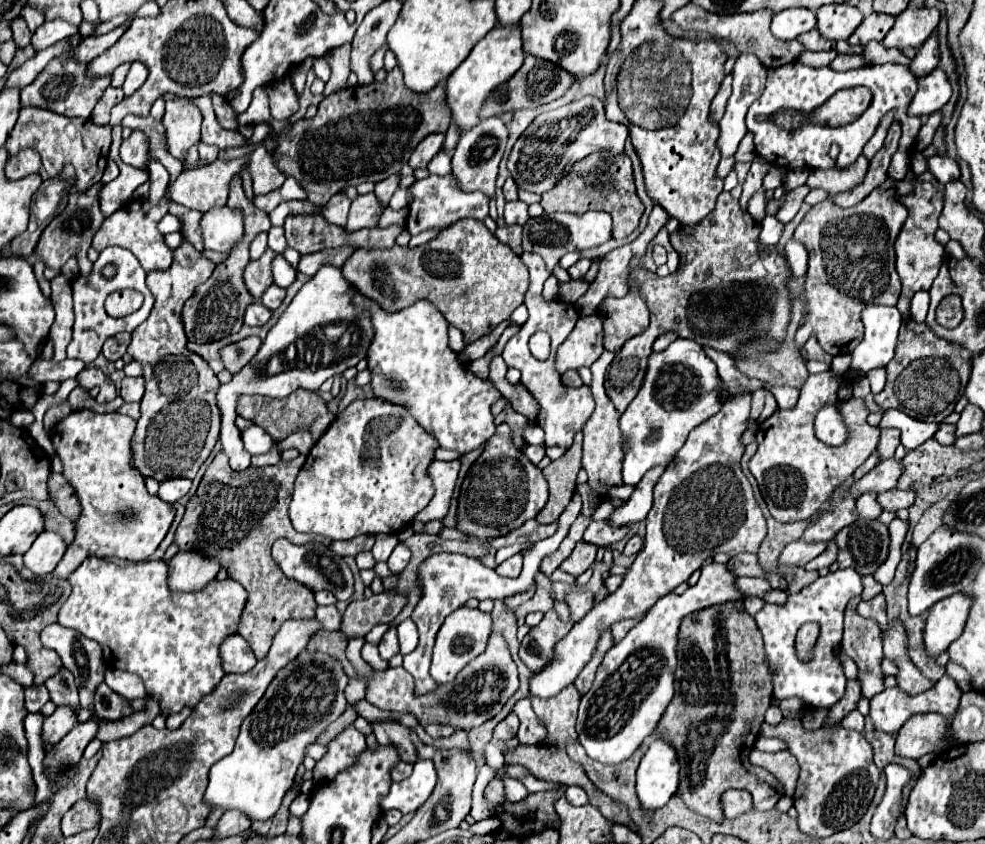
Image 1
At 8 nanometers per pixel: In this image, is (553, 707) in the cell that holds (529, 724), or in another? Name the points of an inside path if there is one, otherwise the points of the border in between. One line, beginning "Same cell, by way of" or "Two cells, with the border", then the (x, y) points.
Two cells, with the border (530, 698), (530, 702), (533, 706), (534, 712), (538, 715), (538, 718), (544, 723), (544, 726), (546, 728), (548, 739), (546, 740), (545, 745)

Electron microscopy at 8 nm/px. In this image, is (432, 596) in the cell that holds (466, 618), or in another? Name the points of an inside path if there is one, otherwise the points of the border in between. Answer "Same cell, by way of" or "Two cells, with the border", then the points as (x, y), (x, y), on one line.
Two cells, with the border (438, 684), (430, 674), (436, 636), (439, 629), (443, 626), (445, 619), (453, 611), (464, 606)

